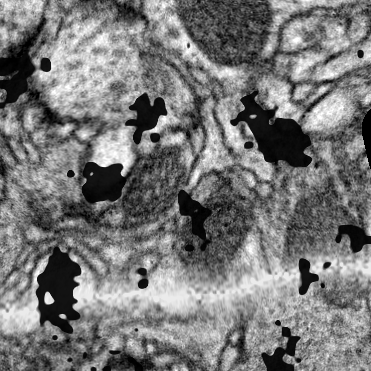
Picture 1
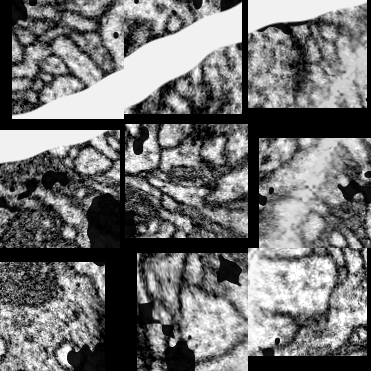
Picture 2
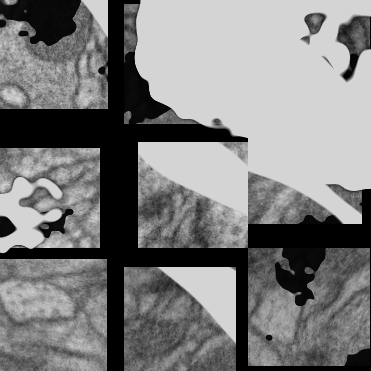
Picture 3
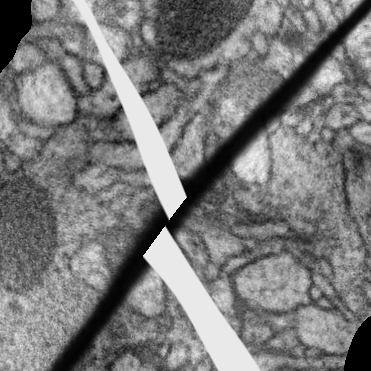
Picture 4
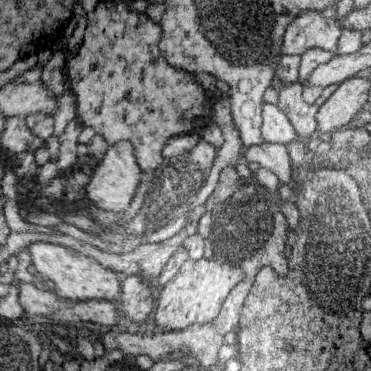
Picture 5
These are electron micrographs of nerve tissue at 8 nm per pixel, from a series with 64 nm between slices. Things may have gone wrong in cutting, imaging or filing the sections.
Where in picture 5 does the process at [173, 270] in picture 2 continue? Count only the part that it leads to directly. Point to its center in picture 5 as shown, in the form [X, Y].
[205, 225]

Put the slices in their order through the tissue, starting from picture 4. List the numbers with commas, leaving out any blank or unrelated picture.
4, 1, 5, 3, 2

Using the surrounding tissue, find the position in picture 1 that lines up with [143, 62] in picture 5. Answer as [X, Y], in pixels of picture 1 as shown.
[128, 53]

